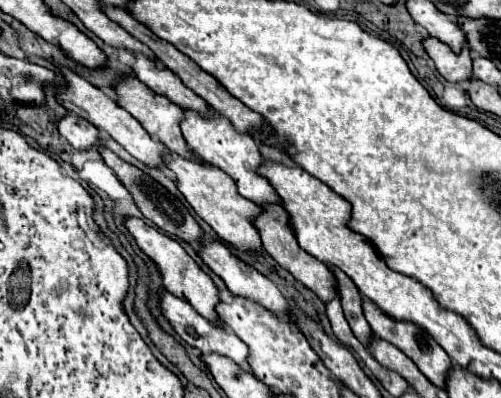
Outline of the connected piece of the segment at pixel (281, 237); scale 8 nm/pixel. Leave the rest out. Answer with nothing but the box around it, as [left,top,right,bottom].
[255,205,337,303]

